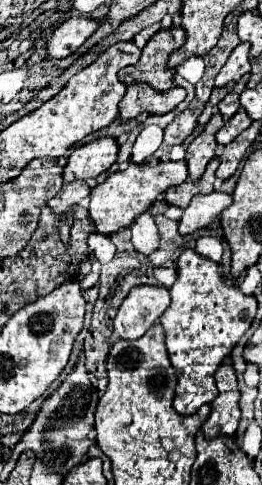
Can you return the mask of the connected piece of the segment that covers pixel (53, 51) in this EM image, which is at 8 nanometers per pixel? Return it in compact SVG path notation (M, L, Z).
M71 17L63 21L59 27L53 29L53 33L47 39L45 51L47 57L63 59L79 49L79 45L85 43L85 39L97 29L97 21L87 17Z

